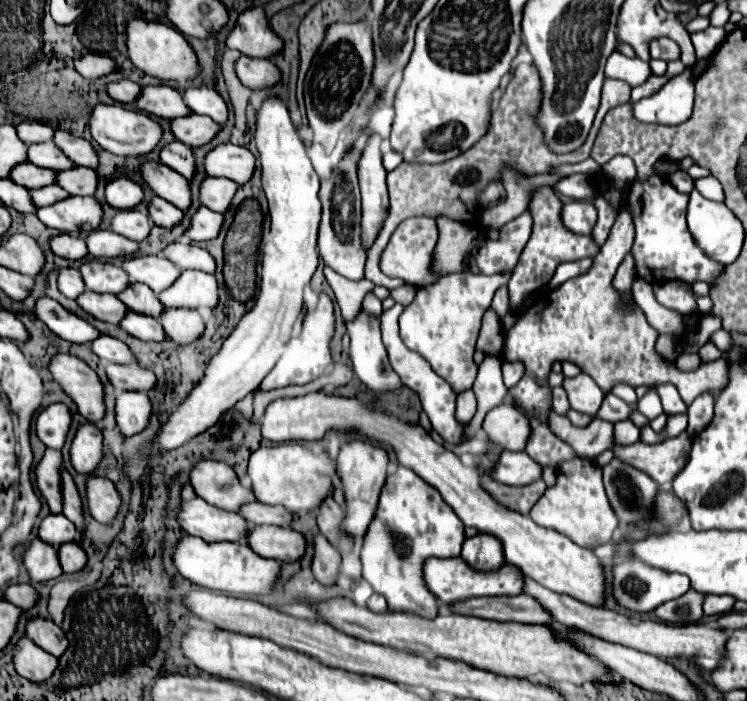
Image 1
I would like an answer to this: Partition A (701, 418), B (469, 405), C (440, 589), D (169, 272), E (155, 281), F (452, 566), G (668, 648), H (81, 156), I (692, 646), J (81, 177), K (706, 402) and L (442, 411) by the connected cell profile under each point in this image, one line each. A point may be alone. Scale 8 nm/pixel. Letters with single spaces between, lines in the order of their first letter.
A K
B
C F
D E
G I
H
J
L

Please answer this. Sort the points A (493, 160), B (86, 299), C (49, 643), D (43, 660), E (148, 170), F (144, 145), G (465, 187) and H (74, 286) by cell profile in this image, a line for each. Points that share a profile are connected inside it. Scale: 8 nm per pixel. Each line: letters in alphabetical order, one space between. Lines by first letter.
A G
B
C
D
E
F
H

